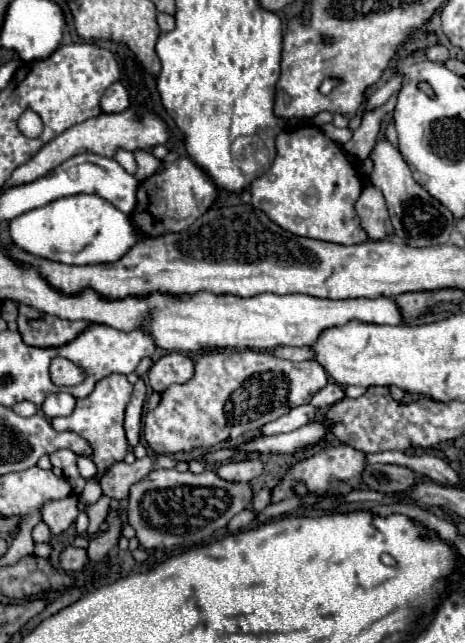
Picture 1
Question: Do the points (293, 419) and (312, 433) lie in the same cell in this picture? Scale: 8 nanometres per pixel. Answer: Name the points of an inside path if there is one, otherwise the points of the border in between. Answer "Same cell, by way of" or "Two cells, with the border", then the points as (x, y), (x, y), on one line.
Two cells, with the border (255, 435), (269, 437), (272, 435), (279, 435), (280, 433), (289, 433), (319, 418)

